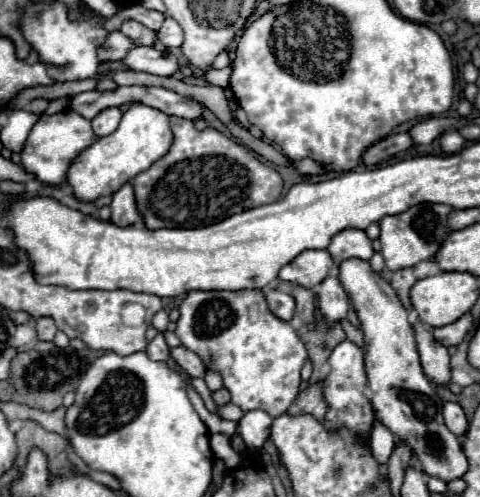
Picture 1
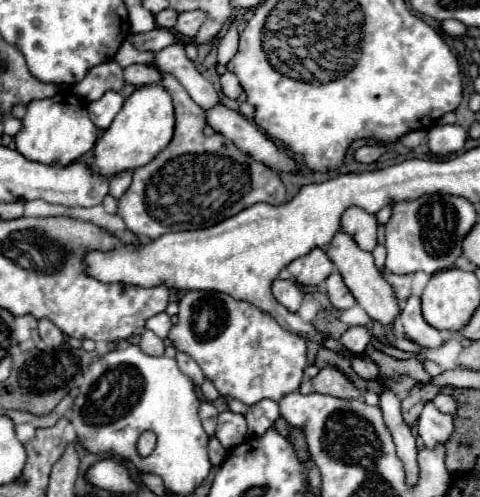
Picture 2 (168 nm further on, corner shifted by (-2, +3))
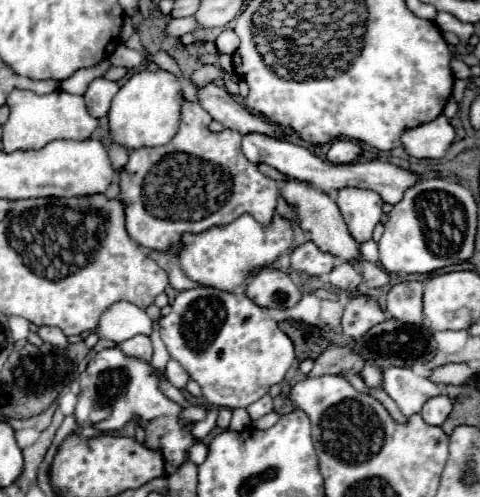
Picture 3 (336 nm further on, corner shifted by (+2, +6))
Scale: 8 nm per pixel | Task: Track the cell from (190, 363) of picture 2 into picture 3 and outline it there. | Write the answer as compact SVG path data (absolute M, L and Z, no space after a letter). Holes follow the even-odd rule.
M174 360L168 362L168 366L166 366L166 370L164 370L164 376L166 376L176 388L184 388L186 382L190 380L190 376L184 372L184 368L182 368L178 362L174 362Z

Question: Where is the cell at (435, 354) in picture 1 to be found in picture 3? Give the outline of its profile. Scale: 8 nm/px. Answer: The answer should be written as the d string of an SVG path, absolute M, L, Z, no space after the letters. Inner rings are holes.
M400 282L388 292L386 312L408 324L422 324L422 282Z

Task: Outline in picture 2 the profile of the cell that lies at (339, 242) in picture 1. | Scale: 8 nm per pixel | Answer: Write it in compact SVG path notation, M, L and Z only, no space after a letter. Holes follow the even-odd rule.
M348 207L342 215L342 231L352 235L364 251L372 251L376 247L376 229L376 217L360 207Z

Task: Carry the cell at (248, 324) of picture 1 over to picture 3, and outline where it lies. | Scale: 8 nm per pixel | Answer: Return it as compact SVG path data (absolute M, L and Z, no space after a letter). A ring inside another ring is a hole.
M210 286L180 292L172 302L170 314L160 318L160 334L170 358L176 360L188 372L188 376L200 384L206 402L230 410L248 408L248 404L268 394L272 384L280 384L284 380L290 364L296 358L292 340L278 328L278 322L268 314L266 308L256 306L244 294L234 296Z

